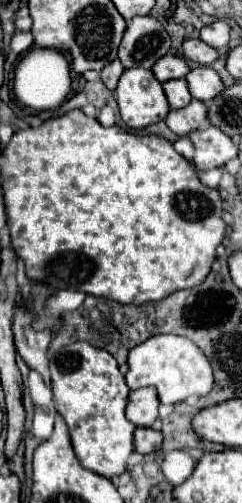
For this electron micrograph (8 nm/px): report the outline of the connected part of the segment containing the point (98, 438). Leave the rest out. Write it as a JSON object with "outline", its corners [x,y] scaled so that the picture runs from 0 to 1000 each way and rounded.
{"outline":[[[318,678],[252,690],[202,706],[202,718],[219,753],[219,801],[277,837],[293,881],[335,924],[450,952],[492,948],[525,936],[533,909],[558,901],[558,845],[517,833],[533,769],[483,730],[483,718],[442,698],[401,694],[360,678]]]}

